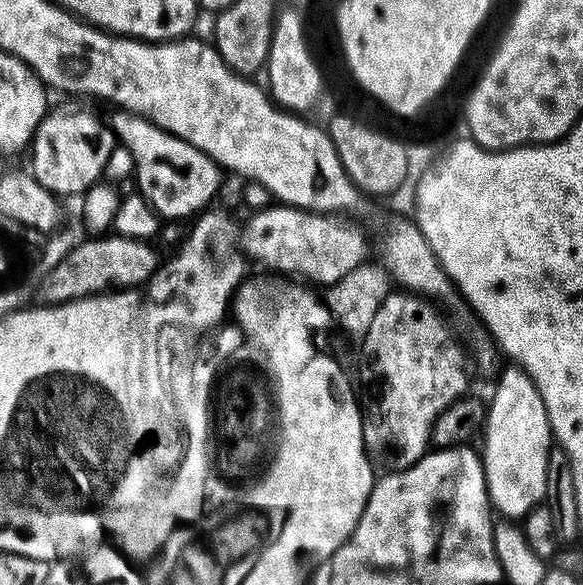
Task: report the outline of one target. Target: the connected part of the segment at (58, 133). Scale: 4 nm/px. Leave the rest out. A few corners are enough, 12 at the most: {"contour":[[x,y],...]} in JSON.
{"contour":[[82,100],[48,108],[29,172],[56,195],[85,194],[117,145]]}

